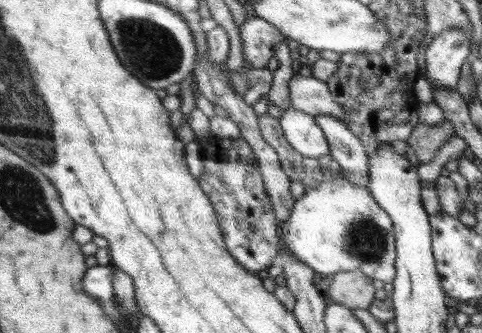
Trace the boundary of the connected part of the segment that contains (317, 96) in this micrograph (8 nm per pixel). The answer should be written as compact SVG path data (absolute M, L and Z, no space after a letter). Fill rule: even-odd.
M295 74L295 76L291 78L291 81L289 81L289 98L293 109L306 112L313 116L328 114L329 116L334 116L339 119L343 119L344 116L346 116L344 106L334 102L326 82L321 82L321 80L317 80L317 78L311 76L305 78L299 74Z

